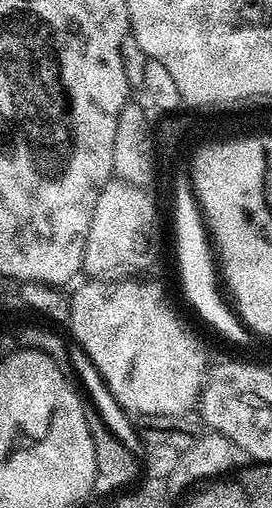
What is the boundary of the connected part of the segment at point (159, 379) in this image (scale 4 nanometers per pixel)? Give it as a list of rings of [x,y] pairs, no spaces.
[[[89,279],[77,289],[67,305],[67,322],[73,328],[72,340],[87,351],[101,372],[101,378],[115,395],[122,409],[133,415],[146,413],[156,417],[173,417],[198,404],[207,380],[205,353],[197,337],[177,318],[165,298],[165,289],[153,281],[121,281],[112,285],[109,279]]]

